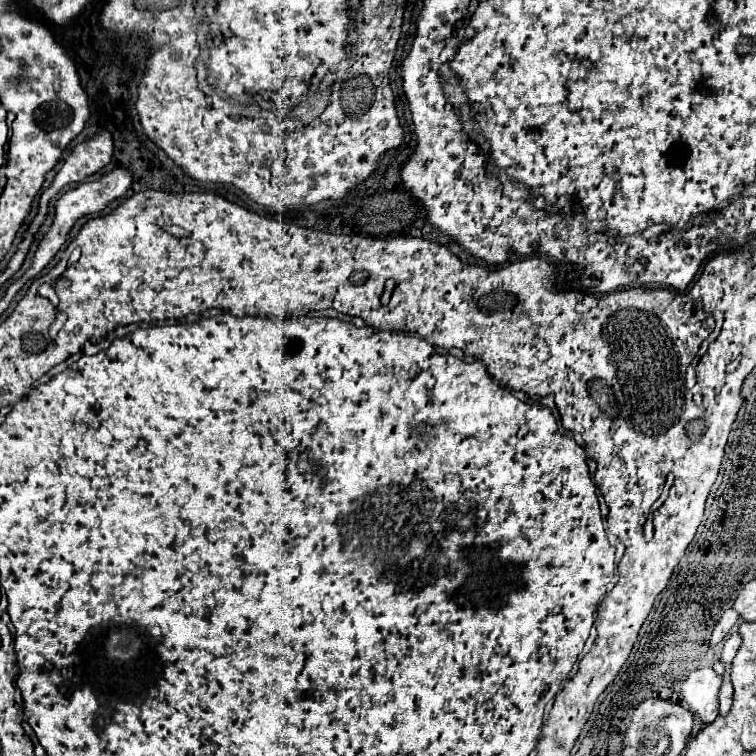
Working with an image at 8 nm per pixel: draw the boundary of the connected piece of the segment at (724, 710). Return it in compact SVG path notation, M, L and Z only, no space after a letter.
M725 676L725 678L723 678L721 692L719 692L719 714L721 714L721 716L727 716L727 714L729 714L731 702L733 702L733 686L731 686L729 678Z

